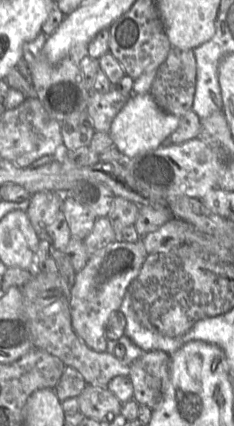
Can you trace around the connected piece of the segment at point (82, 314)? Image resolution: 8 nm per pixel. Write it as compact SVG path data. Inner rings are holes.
M141 237L135 242L114 240L104 249L90 256L86 266L77 272L75 283L68 295L72 326L91 349L97 352L106 351L106 322L113 312L119 310L126 291L139 274L148 255Z

